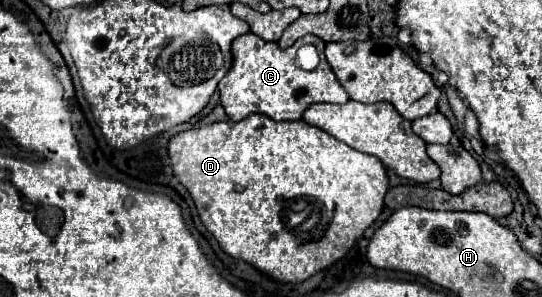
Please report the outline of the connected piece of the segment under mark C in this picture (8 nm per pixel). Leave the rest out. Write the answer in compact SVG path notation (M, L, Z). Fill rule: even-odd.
M247 32L233 40L233 64L229 72L219 82L221 106L233 122L247 118L253 112L267 114L273 120L299 120L309 104L315 102L349 102L347 90L341 86L337 76L333 74L329 62L325 60L325 42L313 34L299 38L291 48L281 50L277 42L265 42L257 34ZM313 44L319 52L319 66L315 70L303 70L295 64L295 54L301 46Z

